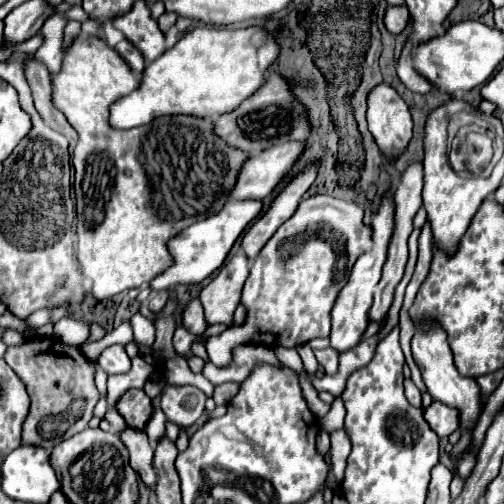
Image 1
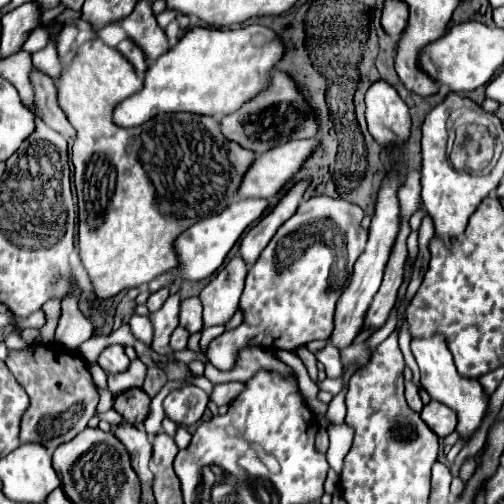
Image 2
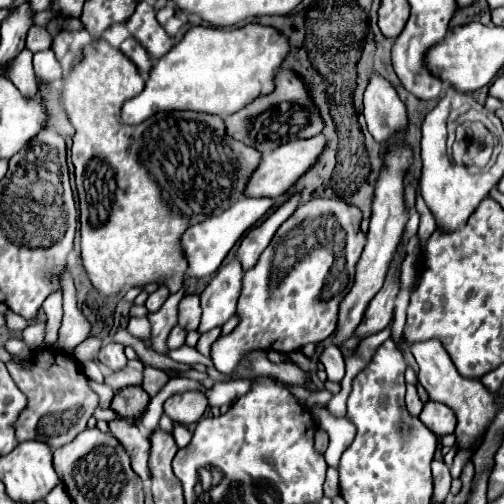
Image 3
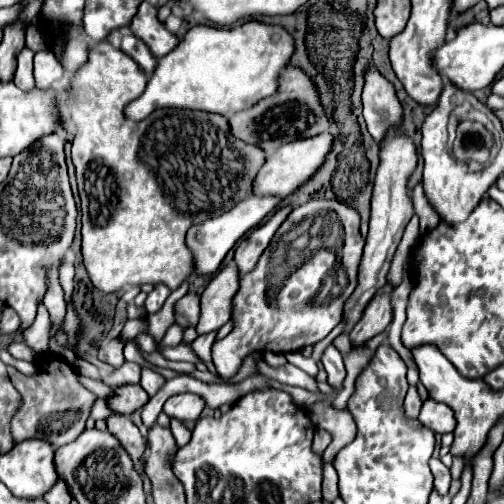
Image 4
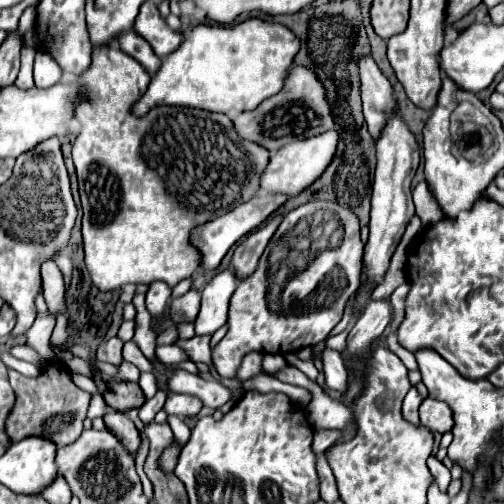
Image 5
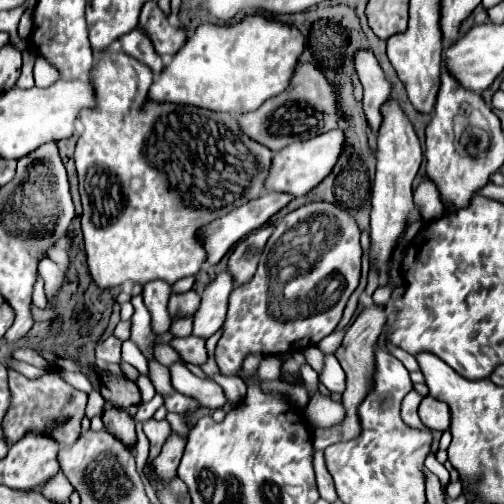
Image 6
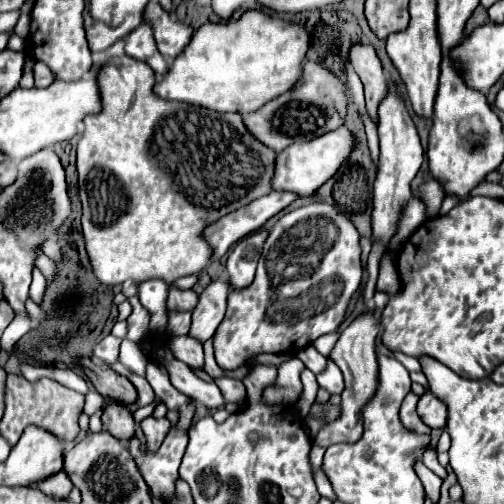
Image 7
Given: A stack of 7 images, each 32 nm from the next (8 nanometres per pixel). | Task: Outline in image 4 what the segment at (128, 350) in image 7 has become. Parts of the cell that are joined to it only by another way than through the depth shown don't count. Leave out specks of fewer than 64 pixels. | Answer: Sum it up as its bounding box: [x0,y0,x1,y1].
[124,344,152,368]

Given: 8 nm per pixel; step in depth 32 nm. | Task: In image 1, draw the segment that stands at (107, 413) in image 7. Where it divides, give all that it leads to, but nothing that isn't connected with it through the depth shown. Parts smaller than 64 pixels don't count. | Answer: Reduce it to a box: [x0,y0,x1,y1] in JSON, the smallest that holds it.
[120,428,156,490]

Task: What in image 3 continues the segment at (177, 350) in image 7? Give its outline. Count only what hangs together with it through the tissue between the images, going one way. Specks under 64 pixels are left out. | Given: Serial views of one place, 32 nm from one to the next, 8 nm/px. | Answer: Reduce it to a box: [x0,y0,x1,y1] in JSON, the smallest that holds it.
[196,326,222,356]

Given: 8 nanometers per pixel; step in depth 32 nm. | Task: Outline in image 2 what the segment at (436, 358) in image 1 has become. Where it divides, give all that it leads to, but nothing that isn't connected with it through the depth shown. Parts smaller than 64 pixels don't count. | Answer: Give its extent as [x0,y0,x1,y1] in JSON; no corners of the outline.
[412,334,488,438]

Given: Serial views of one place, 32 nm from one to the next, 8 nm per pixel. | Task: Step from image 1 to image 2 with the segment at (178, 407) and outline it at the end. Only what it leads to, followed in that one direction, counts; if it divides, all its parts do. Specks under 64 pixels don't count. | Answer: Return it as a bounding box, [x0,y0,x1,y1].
[164,386,208,426]

